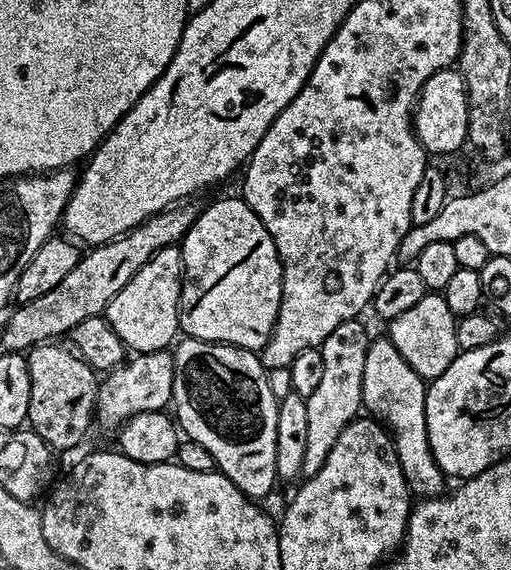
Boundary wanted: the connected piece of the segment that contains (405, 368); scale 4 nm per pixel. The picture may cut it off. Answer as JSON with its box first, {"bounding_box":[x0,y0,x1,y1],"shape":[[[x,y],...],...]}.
{"bounding_box":[362,339,444,498],"shape":[[[371,339],[364,358],[362,406],[389,432],[396,450],[396,458],[400,458],[400,470],[404,470],[406,485],[418,498],[439,495],[444,488],[442,471],[440,466],[436,466],[436,458],[432,458],[432,446],[428,442],[427,387],[427,381],[423,380],[420,374],[416,374],[416,370],[412,370],[408,362],[404,362],[400,350],[392,346],[390,339]]]}

